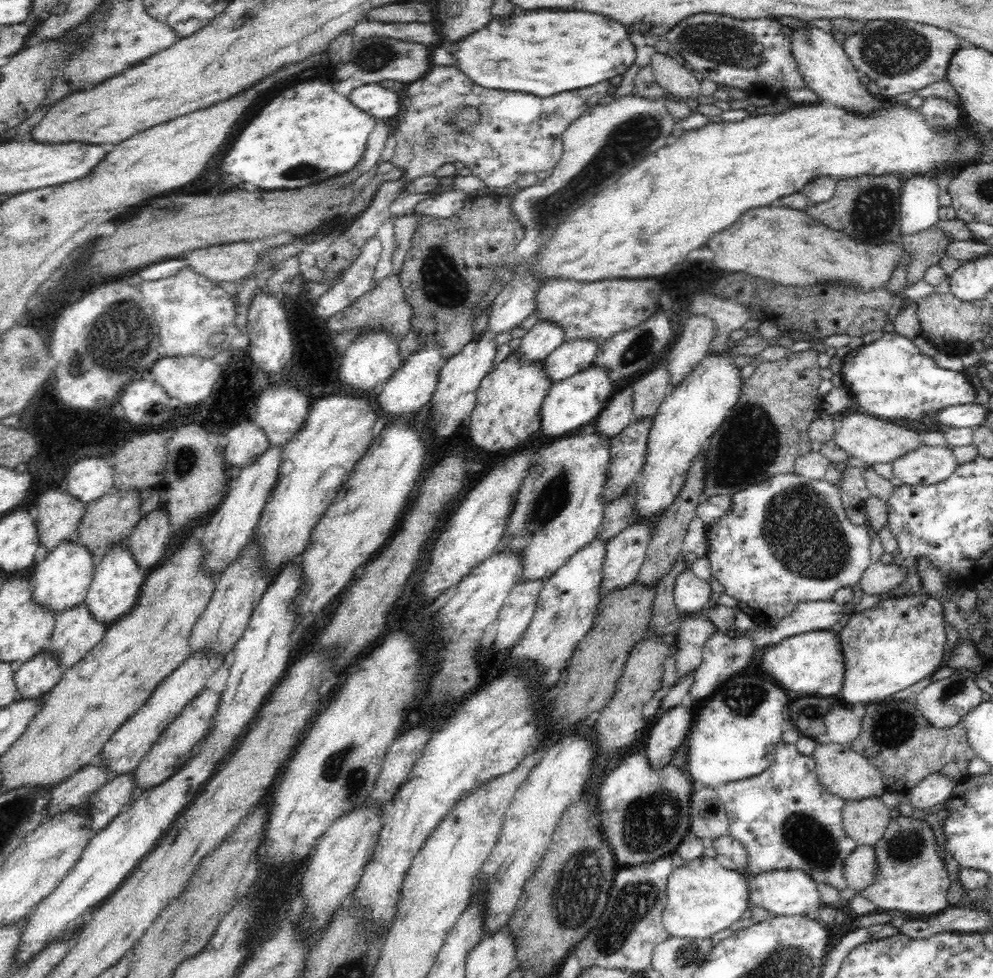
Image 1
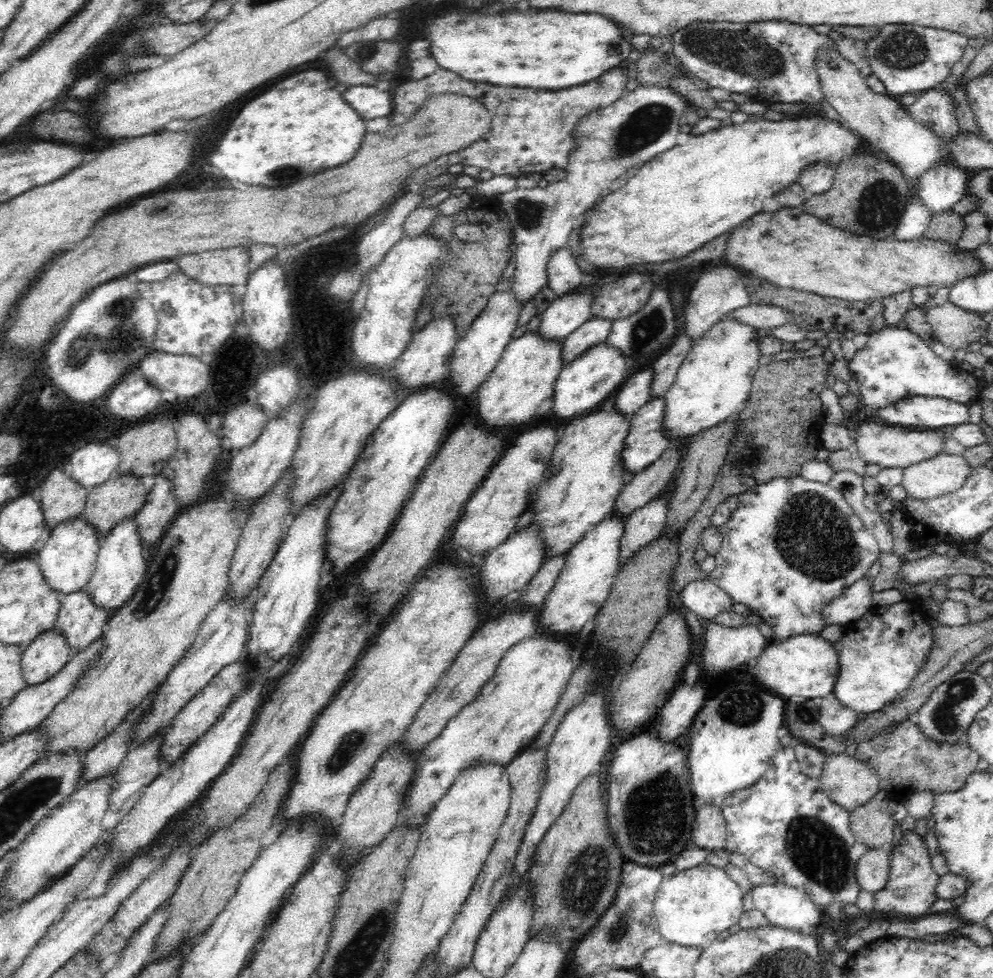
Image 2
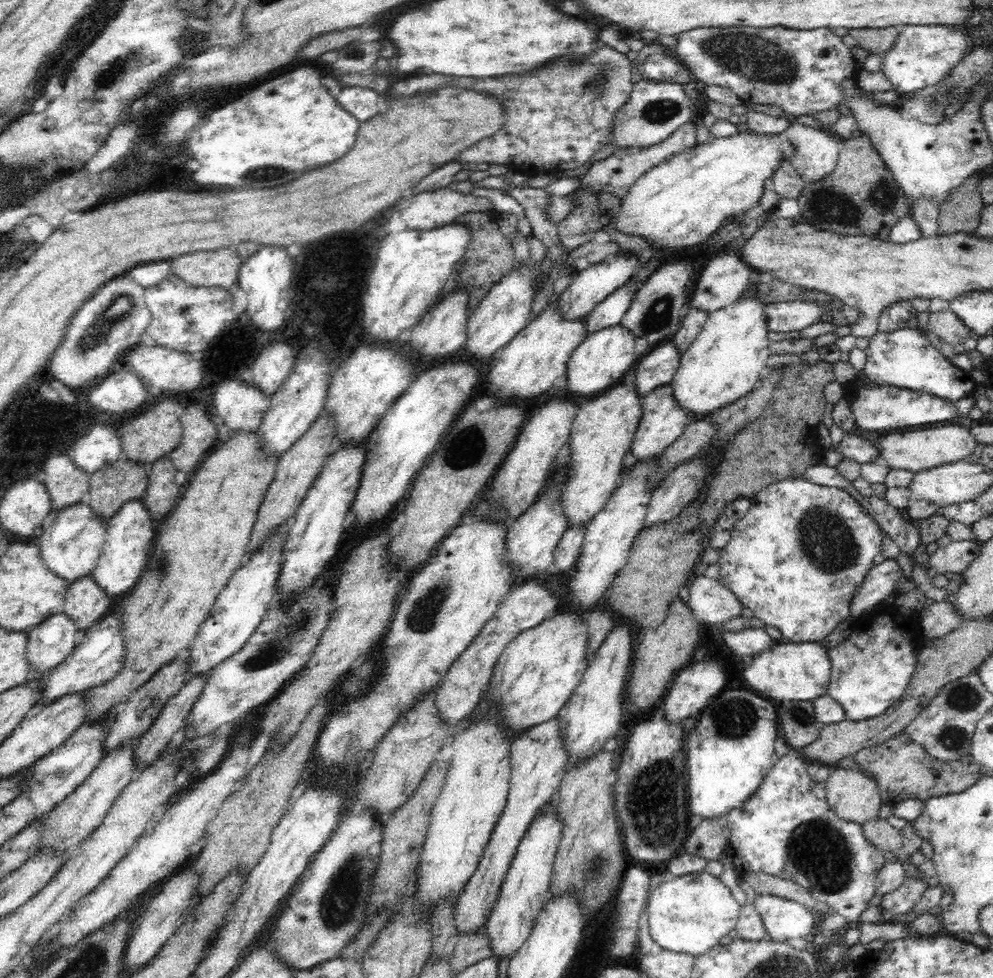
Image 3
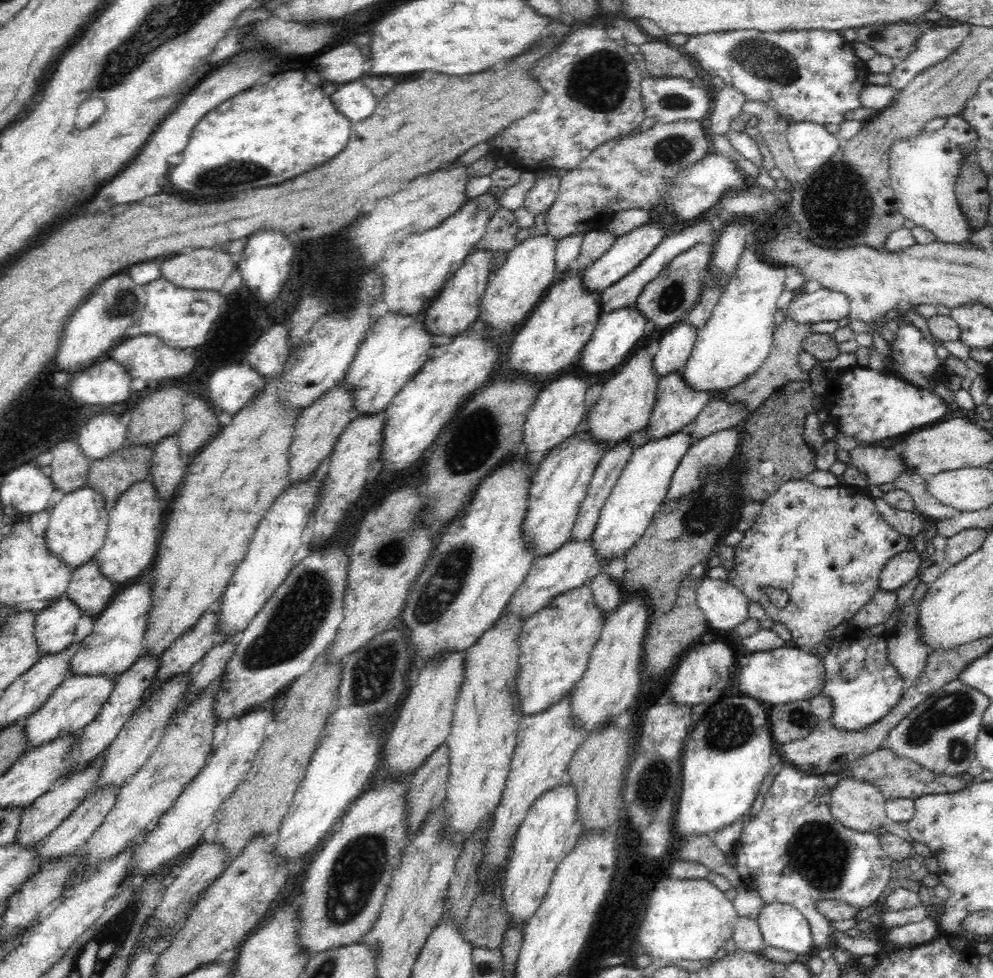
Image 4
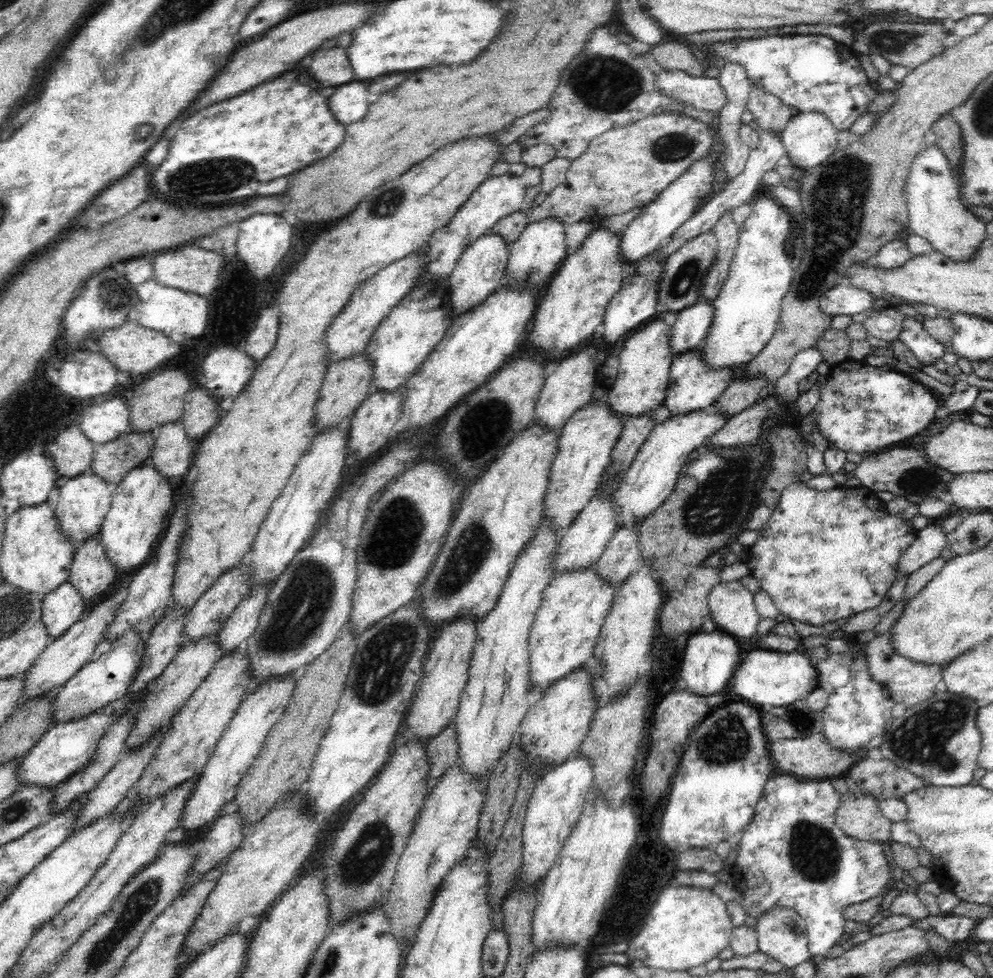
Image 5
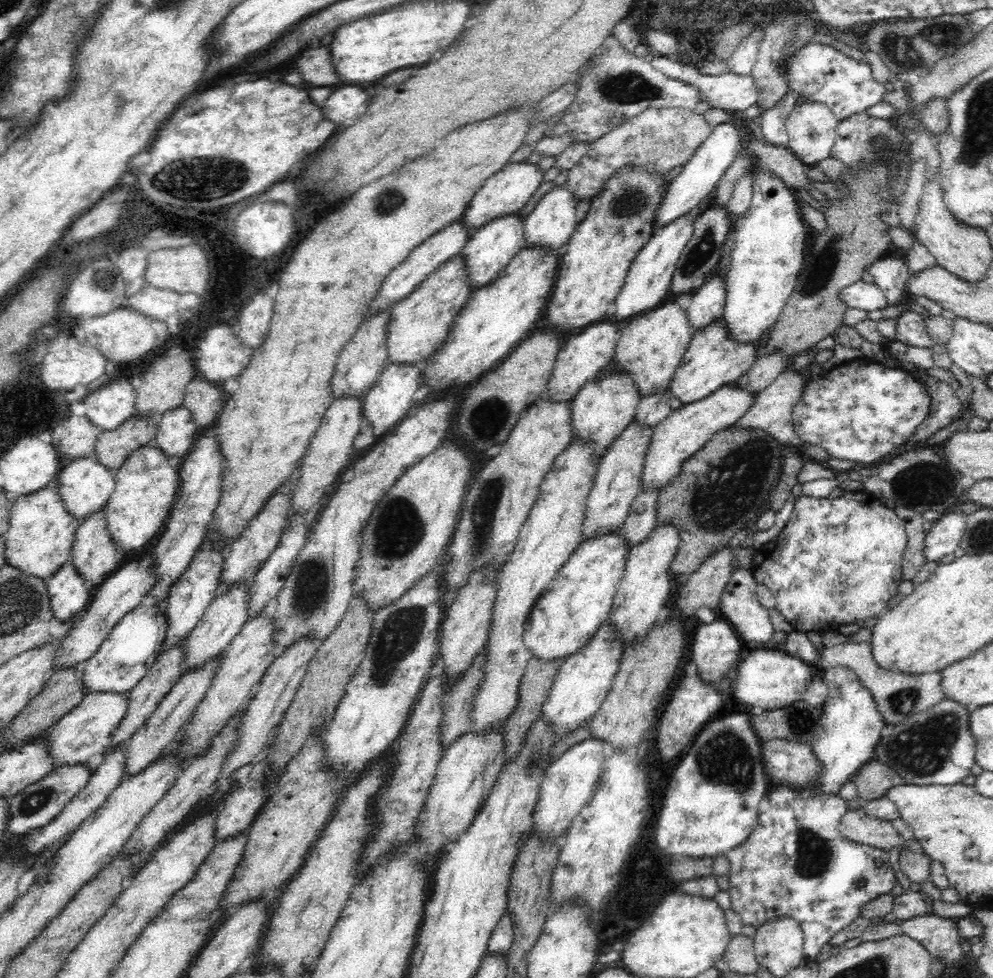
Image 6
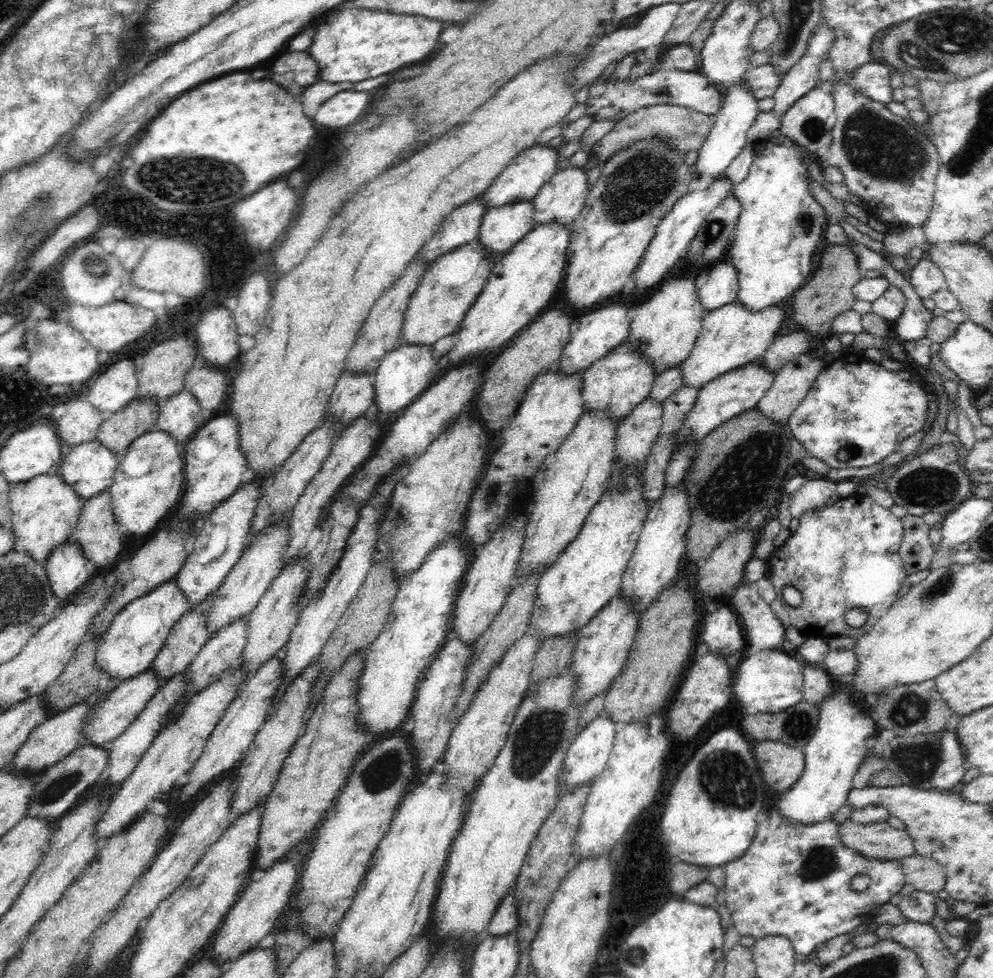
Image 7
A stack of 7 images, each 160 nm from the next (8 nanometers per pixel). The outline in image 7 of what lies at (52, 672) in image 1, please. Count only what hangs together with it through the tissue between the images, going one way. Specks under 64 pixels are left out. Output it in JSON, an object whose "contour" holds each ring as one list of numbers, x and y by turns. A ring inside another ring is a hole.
{"contour":[[72,539,58,545,47,556,45,571,54,596,62,602,68,602,81,586,91,579,88,559,84,557,82,547]]}

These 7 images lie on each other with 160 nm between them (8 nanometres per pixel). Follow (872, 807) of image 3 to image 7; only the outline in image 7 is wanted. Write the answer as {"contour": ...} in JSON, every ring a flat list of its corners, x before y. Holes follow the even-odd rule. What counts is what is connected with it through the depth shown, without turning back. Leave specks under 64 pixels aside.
{"contour":[[848,818,839,824,838,832,844,846,866,858,899,861,915,854,913,838,905,830,891,827,888,821,856,824]]}

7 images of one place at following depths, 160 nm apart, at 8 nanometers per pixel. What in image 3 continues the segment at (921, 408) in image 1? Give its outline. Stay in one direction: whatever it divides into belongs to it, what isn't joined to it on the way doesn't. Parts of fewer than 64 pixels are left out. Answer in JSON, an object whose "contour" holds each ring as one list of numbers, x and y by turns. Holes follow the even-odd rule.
{"contour":[[902,328,895,332,876,334,870,338,864,350,867,361,862,376,876,385,890,384,898,388,922,391,938,398,945,398,953,403,972,397,977,383,970,372,956,367,948,358,944,358,934,345,917,329]]}

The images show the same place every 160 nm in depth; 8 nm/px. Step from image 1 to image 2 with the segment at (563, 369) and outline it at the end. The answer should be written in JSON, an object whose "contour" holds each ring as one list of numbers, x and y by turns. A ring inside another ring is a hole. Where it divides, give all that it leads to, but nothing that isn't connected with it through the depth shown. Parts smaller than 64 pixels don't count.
{"contour":[[594,318,584,322,573,334,562,341,562,361,564,365,578,358,584,351,606,341,613,322,606,318]]}

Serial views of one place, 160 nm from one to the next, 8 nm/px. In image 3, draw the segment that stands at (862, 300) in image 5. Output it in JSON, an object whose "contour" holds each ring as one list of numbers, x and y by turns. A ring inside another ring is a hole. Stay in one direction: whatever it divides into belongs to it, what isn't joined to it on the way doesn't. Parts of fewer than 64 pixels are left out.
{"contour":[[780,301,765,305,769,331,787,333,802,331,817,324,828,310,827,303,818,301]]}

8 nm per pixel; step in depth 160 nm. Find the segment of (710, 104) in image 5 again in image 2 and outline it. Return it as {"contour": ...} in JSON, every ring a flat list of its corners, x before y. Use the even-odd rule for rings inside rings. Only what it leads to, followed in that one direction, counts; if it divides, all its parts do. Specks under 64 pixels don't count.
{"contour":[[640,84,632,91,625,91,622,98,610,106,580,118,572,132,576,146,568,156,563,180,552,182,547,188,518,188,498,196,518,245,514,254,516,269,508,290,520,301,522,308,547,284,550,254,567,247,568,235,574,230,578,216,594,207,598,198,604,197,610,185,629,168,642,166,672,148,687,108,688,101,672,87]]}

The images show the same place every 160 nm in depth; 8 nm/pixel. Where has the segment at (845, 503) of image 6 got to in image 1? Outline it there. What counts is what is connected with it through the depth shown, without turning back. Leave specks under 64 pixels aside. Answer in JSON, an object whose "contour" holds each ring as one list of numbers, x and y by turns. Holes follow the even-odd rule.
{"contour":[[796,473,778,474,770,476,764,482,752,484,748,488,734,492,731,501,730,510,716,524,709,525,708,532,706,532,706,537,708,537,708,554,706,556,710,559,711,576,720,581,728,596,736,598,739,602,746,602,766,626,776,626,780,622,780,618,790,616,800,602,832,600,840,588,852,587,856,584,862,578,864,570,874,562,870,554,871,531,866,524,856,525,850,521,850,518,846,516,846,509,842,505,838,488,825,480,812,480]]}

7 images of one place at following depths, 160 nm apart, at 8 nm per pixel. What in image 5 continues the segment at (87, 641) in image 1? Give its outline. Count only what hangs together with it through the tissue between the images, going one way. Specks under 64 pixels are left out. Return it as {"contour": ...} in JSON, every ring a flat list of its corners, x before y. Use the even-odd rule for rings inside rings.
{"contour":[[91,536,78,546,68,581,82,595,87,610,100,602,116,582,116,573,106,557,106,549,100,543,99,536]]}

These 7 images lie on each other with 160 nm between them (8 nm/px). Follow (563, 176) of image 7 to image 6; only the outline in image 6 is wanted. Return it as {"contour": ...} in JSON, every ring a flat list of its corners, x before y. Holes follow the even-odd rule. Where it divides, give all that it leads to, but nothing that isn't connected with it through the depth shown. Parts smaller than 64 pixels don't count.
{"contour":[[556,185,524,220,527,246,542,246,557,252,579,224,577,201,566,185]]}

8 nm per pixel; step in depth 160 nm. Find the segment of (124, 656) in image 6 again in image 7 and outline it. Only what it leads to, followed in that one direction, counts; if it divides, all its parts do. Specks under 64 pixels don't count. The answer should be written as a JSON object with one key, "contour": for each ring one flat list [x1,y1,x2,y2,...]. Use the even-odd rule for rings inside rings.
{"contour":[[175,577,159,584,144,596,130,601,111,620,111,625,102,636,96,654,97,666,104,674,118,678,121,682,142,674,146,668,152,666,172,627,188,609,188,599,178,587]]}

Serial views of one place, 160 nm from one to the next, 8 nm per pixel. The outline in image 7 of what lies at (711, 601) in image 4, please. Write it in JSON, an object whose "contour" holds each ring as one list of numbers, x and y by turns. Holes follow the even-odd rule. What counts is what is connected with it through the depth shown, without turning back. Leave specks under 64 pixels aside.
{"contour":[[740,582,730,594,730,607,737,612,741,626,743,627,744,638,746,639,746,650,744,654,752,656,760,650,776,650,782,646,785,640,786,627,776,617,776,614,770,609,770,603,767,603,761,596,755,583,746,584]]}

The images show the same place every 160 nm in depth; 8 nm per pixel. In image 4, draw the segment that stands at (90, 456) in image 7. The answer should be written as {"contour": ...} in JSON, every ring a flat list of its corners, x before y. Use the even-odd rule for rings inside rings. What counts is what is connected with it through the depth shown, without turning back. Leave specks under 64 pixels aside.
{"contour":[[90,486,74,489,66,493,49,513,44,539,50,552,60,557,72,570,94,558,102,548,109,525,109,510,102,495]]}

